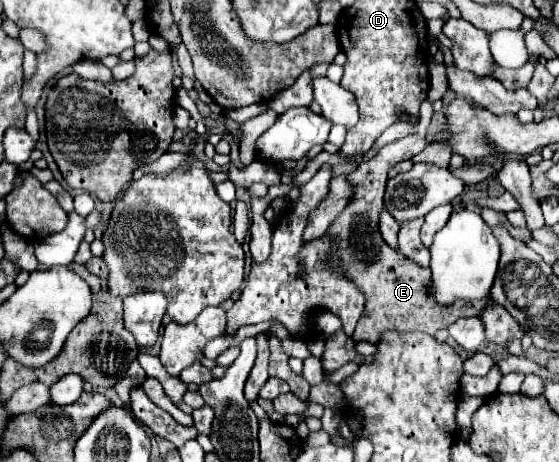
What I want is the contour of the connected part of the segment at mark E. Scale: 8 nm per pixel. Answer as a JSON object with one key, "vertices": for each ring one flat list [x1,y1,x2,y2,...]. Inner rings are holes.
{"vertices":[[433,135,419,137,403,137,399,141,393,141,385,145,377,157,373,157,367,163,357,165,353,173,349,173,349,181,357,185,357,193,353,193,353,201,349,201,349,207,341,211,341,217,333,221,327,229,327,233,333,233,337,237,337,249,333,249,333,265,345,265,345,273,349,273,349,281,357,281,361,285,361,291,365,293,365,313,361,315,353,341,371,341,375,343,377,337,387,329,397,331,425,331,433,335,439,329,447,329,451,323,455,323,461,317,473,317,481,311,481,307,487,303,487,299,479,301,457,301,455,305,435,305,431,297,427,295,429,285,429,269,417,265,415,261,409,261,407,257,401,257,395,249,391,249,377,229,379,215,383,209,383,193,387,185,387,173,389,169,405,159,411,159,413,155,421,153,429,143]]}

